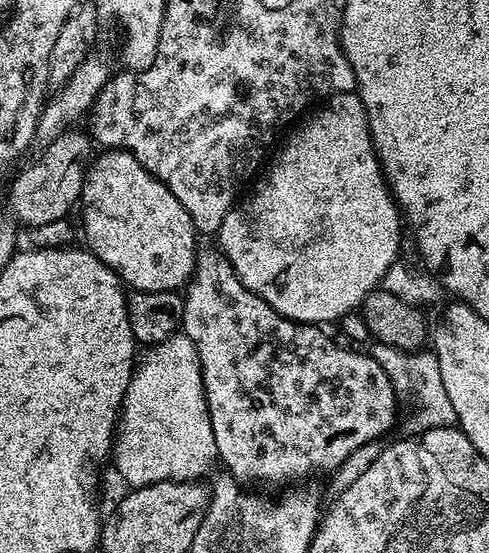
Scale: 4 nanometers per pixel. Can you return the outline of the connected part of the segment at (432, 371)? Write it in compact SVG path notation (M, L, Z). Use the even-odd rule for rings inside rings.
M376 342L371 347L369 353L385 369L386 376L389 377L396 394L403 399L405 397L419 398L419 411L413 414L405 423L406 431L404 432L408 436L418 435L431 428L454 426L458 422L456 410L453 409L452 401L445 390L440 362L437 361L434 352L427 351L425 353L426 351L422 350L403 351L395 346Z

